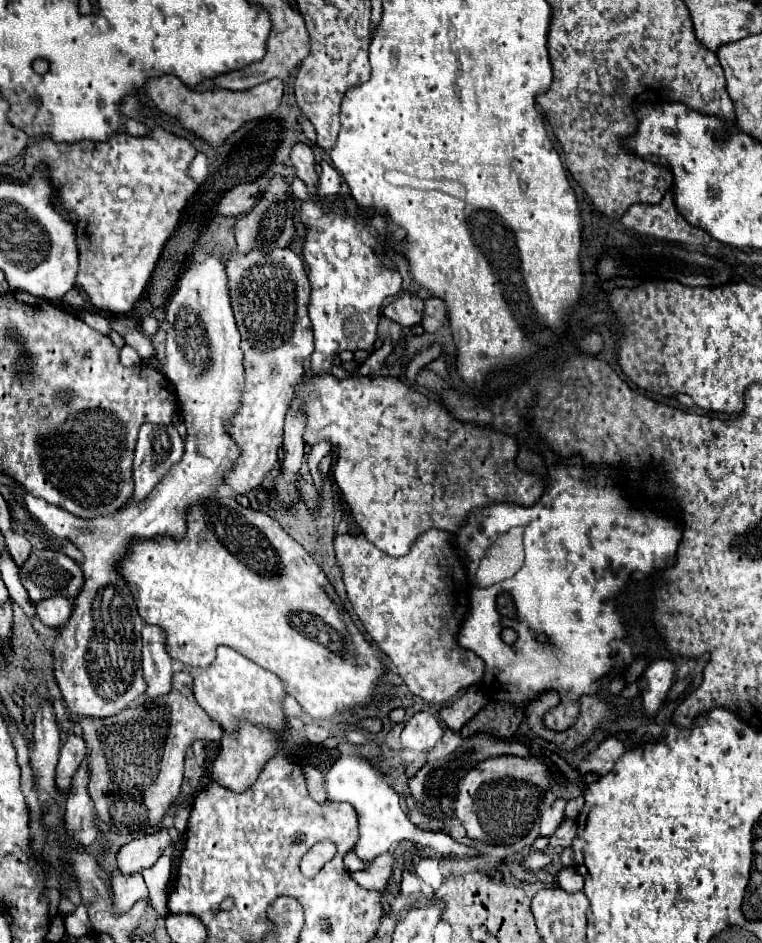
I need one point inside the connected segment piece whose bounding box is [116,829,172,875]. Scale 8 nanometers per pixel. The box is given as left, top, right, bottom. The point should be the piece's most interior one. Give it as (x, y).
(138, 855)

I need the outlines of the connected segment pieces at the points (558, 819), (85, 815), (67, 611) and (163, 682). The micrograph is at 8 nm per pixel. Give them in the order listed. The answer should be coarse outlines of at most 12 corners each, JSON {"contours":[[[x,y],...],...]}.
{"contours":[[[556,799],[540,815],[540,835],[551,837],[564,821],[564,799]],[[88,757],[66,797],[68,827],[88,847],[102,819],[88,793]],[[64,599],[36,603],[38,619],[48,627],[68,623],[74,603]],[[142,629],[146,699],[172,691],[164,631]]]}

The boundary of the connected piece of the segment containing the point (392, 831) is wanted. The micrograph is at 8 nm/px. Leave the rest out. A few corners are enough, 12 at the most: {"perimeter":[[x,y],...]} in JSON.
{"perimeter":[[368,759],[326,771],[328,801],[358,813],[354,853],[368,869],[420,829]]}

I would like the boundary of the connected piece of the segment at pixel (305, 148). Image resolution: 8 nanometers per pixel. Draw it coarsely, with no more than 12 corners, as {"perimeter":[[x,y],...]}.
{"perimeter":[[294,145],[292,165],[296,175],[316,185],[314,153],[310,145]]}

